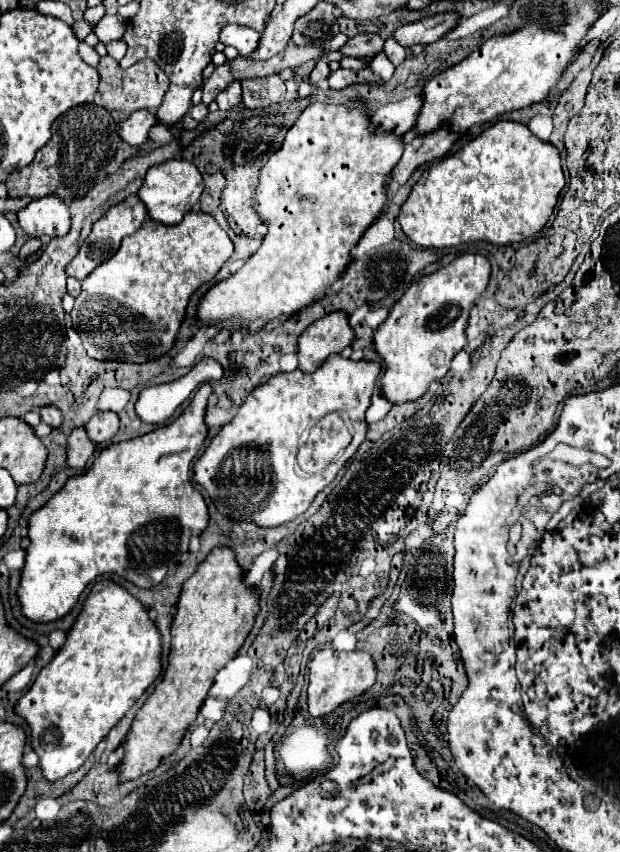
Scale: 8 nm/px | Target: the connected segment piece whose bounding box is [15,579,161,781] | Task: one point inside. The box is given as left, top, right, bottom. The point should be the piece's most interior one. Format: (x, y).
(112, 654)

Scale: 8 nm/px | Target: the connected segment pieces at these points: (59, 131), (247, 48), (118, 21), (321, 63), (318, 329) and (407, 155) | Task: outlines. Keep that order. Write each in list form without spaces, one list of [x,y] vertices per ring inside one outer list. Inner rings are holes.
[[[93,103],[77,105],[57,117],[51,125],[51,133],[53,137],[37,151],[35,159],[27,167],[13,173],[13,177],[5,183],[9,197],[43,197],[45,193],[57,193],[65,201],[83,197],[105,175],[105,167],[113,159],[117,143],[121,141],[117,123],[109,111]]]
[[[227,25],[221,31],[221,43],[235,47],[239,51],[239,55],[243,55],[243,57],[253,53],[259,37],[261,35],[255,29],[249,29],[249,27],[243,27],[243,25]]]
[[[105,15],[97,23],[97,27],[95,27],[93,33],[99,37],[101,43],[109,43],[109,41],[115,41],[115,39],[123,37],[125,25],[127,25],[127,21],[121,15]]]
[[[323,57],[323,59],[319,59],[317,61],[317,65],[315,65],[315,69],[311,71],[311,83],[313,85],[319,85],[321,81],[325,81],[329,77],[329,61]]]
[[[335,311],[313,321],[299,335],[299,369],[305,373],[313,373],[329,355],[341,353],[345,347],[349,347],[353,339],[355,333],[349,327],[347,315],[343,311]]]
[[[441,127],[439,131],[419,135],[415,137],[403,151],[397,167],[391,173],[391,181],[405,185],[407,179],[413,175],[413,171],[429,161],[441,159],[447,155],[451,145],[457,141],[457,133],[451,133],[447,127]]]

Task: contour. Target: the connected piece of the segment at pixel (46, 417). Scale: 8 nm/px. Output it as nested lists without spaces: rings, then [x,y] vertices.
[[[41,407],[41,419],[49,425],[49,427],[59,427],[63,421],[63,415],[57,407]]]

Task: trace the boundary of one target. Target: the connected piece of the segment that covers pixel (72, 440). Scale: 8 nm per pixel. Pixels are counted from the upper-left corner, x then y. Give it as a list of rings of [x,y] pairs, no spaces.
[[[83,425],[75,427],[73,433],[67,439],[67,465],[83,469],[85,463],[87,463],[87,459],[93,455],[95,447],[97,447],[97,443],[93,443],[87,437],[85,427]]]

